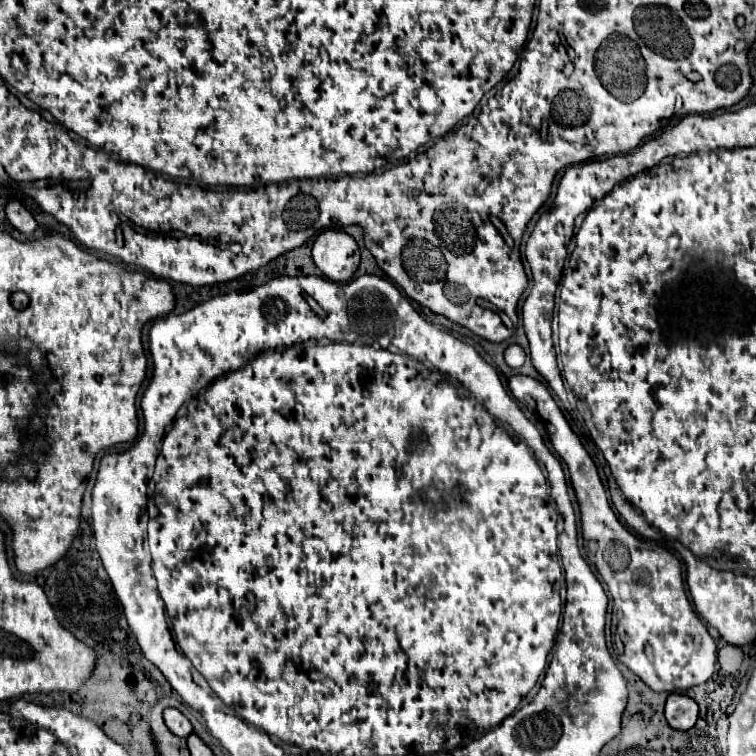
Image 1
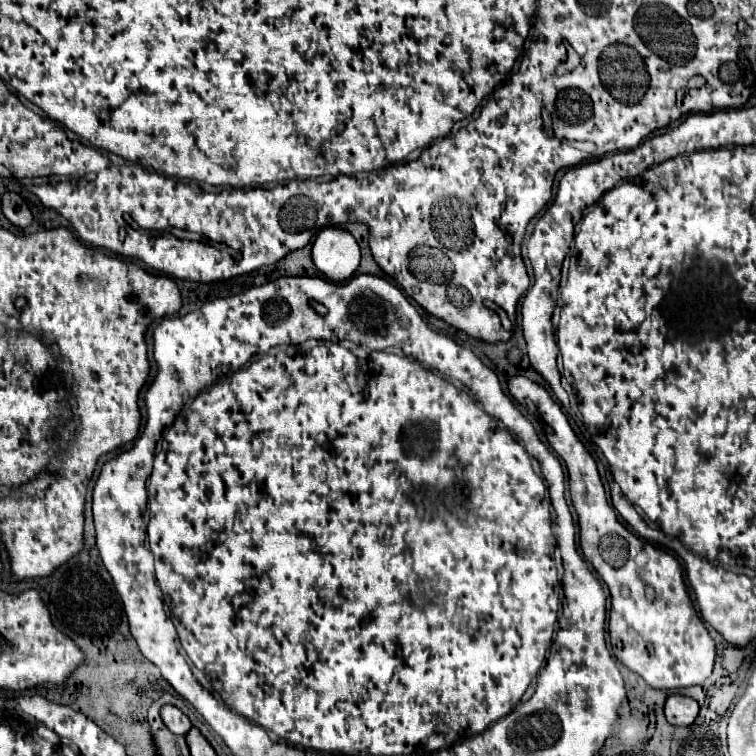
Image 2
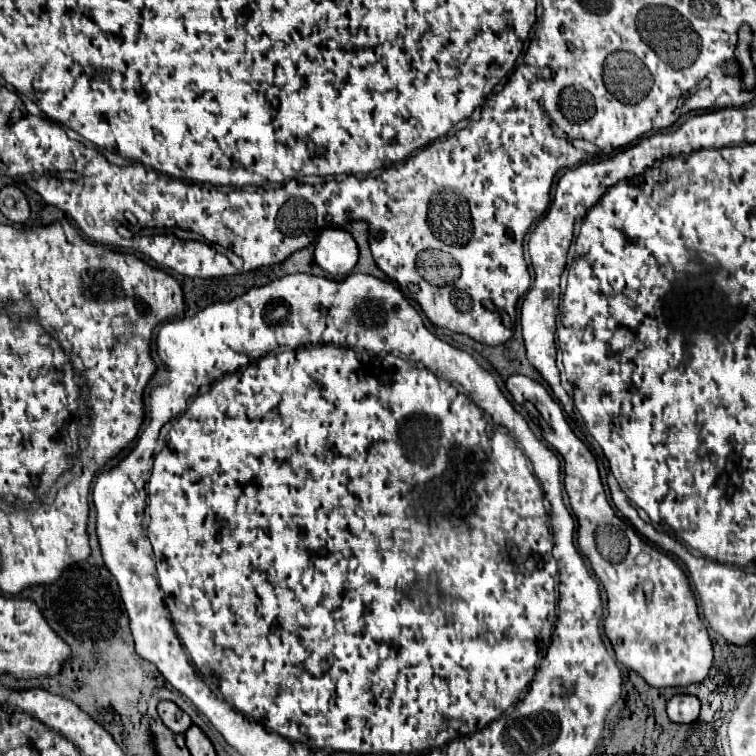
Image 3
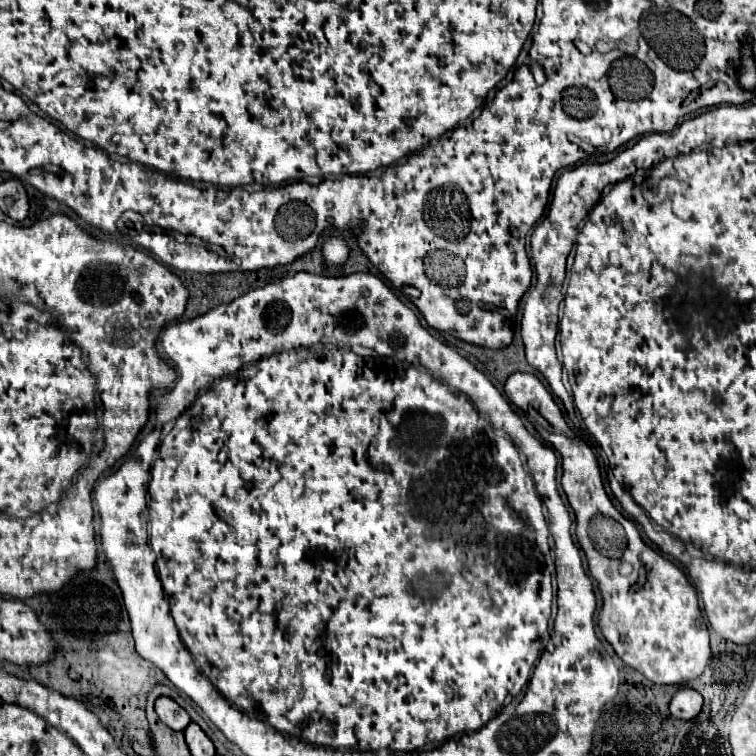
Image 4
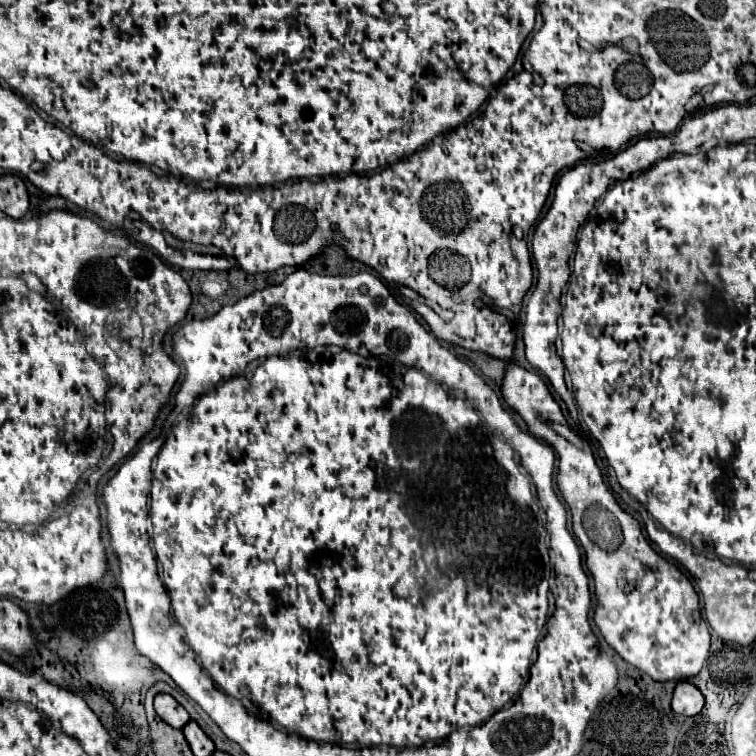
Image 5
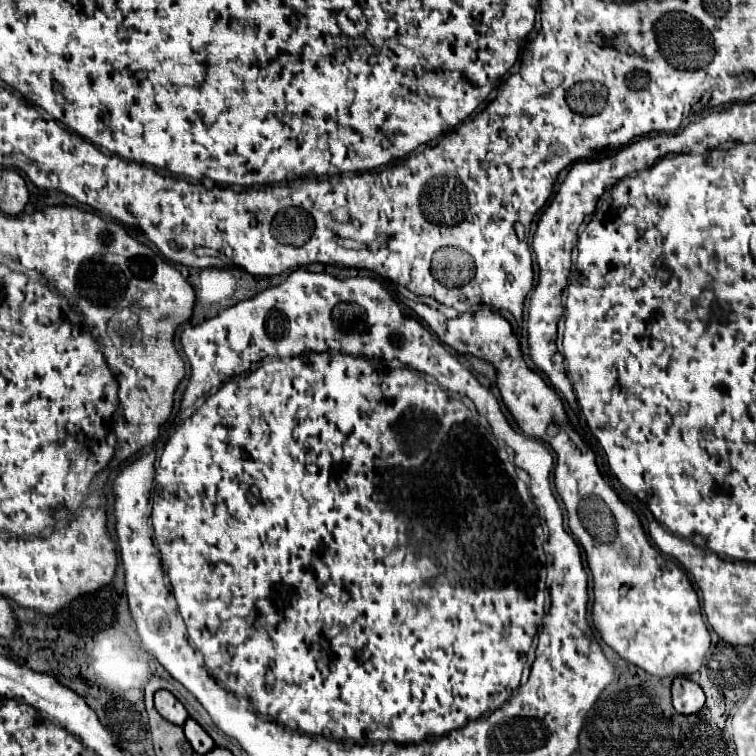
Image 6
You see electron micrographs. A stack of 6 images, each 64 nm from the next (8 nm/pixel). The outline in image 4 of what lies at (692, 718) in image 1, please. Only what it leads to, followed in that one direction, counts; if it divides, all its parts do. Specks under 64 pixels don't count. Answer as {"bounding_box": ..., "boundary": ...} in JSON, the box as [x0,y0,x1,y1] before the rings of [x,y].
{"bounding_box":[670,688,702,720],"boundary":[[[680,688],[670,702],[670,714],[672,718],[678,720],[692,720],[700,714],[700,710],[702,710],[702,696],[692,688]]]}

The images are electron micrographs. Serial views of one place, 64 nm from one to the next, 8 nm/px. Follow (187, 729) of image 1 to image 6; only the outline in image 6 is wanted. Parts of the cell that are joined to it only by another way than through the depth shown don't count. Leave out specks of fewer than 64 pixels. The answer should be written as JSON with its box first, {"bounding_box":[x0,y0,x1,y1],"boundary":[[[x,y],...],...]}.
{"bounding_box":[154,690,188,726],"boundary":[[[158,690],[154,694],[154,702],[156,702],[156,710],[160,712],[160,716],[164,716],[166,720],[170,720],[172,724],[178,724],[182,726],[184,720],[188,718],[188,712],[186,708],[180,704],[180,700],[170,694],[168,690]]]}

